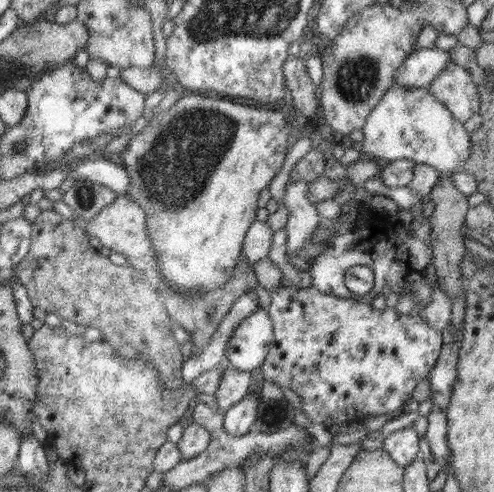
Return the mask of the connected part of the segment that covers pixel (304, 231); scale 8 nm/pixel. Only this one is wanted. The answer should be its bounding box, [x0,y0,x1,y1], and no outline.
[283,181,321,254]

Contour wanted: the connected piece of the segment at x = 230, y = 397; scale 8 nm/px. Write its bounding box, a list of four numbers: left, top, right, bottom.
[214,367,252,414]

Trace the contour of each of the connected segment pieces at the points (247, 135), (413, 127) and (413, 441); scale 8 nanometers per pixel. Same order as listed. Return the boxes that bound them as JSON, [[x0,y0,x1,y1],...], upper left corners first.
[[120,92,294,295],[357,85,470,172],[383,428,419,466]]

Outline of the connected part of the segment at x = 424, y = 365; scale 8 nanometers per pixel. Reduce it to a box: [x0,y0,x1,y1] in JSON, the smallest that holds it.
[261,285,442,429]

